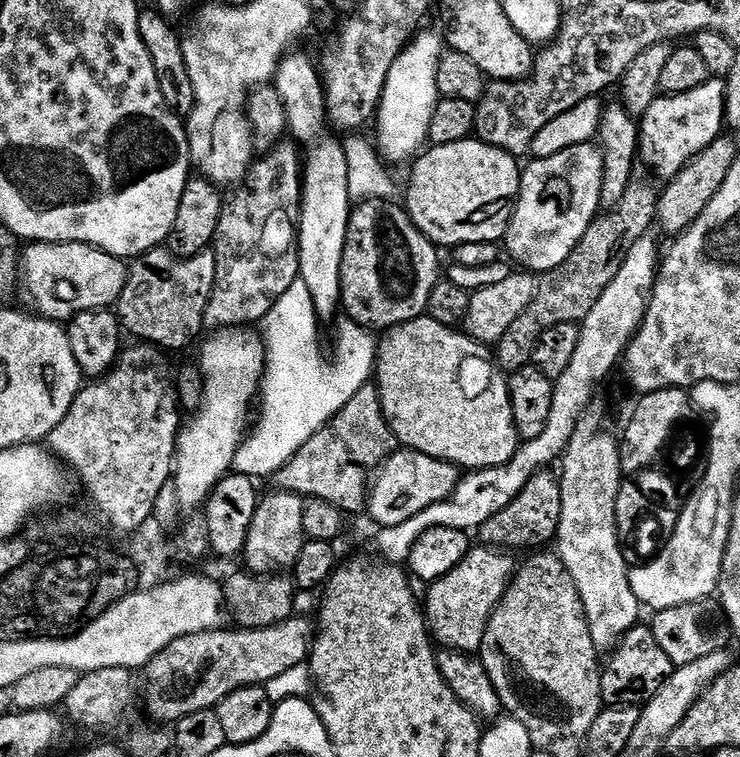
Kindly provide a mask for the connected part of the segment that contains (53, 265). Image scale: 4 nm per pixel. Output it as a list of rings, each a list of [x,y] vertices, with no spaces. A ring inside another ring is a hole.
[[[32,242],[25,248],[19,262],[22,288],[28,291],[33,306],[37,308],[35,311],[43,319],[68,322],[84,312],[111,309],[127,284],[129,265],[121,257],[106,254],[89,244]]]

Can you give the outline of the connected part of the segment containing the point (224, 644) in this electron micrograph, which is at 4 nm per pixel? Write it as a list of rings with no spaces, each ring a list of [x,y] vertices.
[[[291,618],[265,628],[233,627],[233,632],[217,630],[203,632],[193,636],[183,636],[166,650],[162,650],[146,665],[148,681],[144,684],[144,700],[148,703],[148,712],[156,720],[171,720],[177,722],[196,711],[215,709],[232,692],[240,688],[250,688],[256,685],[265,686],[279,675],[286,674],[292,667],[303,665],[312,650],[314,639],[314,624],[308,620]]]

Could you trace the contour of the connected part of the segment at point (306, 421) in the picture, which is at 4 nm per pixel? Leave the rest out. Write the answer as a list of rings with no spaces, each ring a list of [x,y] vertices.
[[[310,308],[308,314],[292,314],[292,330],[278,330],[276,346],[265,353],[265,373],[260,385],[261,393],[268,394],[266,410],[254,432],[237,448],[232,459],[233,473],[253,480],[274,476],[369,383],[377,357],[375,335],[347,318],[337,326],[336,350],[330,362],[320,344],[319,320]]]

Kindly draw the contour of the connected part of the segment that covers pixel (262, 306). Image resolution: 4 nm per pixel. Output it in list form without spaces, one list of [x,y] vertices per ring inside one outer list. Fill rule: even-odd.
[[[220,244],[220,256],[216,259],[216,281],[212,297],[204,311],[204,323],[211,326],[240,326],[244,316],[263,318],[285,294],[293,280],[300,279],[299,254],[288,256],[249,255],[252,248],[232,248],[232,244]]]

